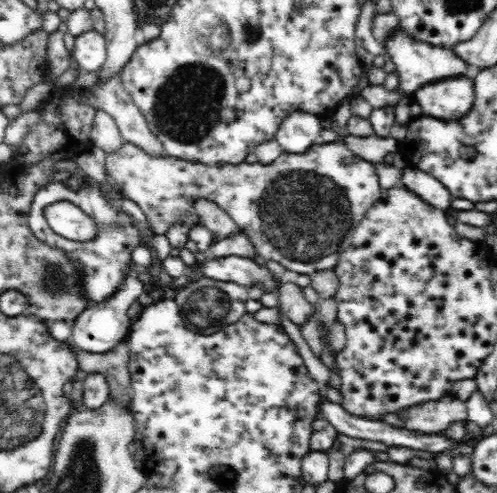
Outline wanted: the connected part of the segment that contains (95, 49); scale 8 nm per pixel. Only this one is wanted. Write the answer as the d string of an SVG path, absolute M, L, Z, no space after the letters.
M92 29L75 36L72 54L80 69L98 70L107 59L107 40L103 31Z

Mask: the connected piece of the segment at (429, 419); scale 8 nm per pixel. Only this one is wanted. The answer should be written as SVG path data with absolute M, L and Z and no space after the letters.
M448 394L438 400L408 406L396 414L404 429L424 435L442 435L453 422L467 420L467 406L465 401Z

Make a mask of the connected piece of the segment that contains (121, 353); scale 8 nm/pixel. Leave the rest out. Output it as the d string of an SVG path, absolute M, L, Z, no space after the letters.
M126 342L103 354L92 354L74 348L79 368L88 373L98 373L109 383L110 399L129 403L133 389L129 374L129 347Z

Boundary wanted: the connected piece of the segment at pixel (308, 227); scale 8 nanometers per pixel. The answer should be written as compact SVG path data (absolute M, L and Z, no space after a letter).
M340 140L312 145L302 154L283 152L273 163L244 162L220 166L206 166L168 155L151 156L135 143L122 142L117 151L106 157L105 163L107 174L114 179L117 188L143 210L155 235L164 234L174 224L202 224L194 204L197 200L212 201L232 217L242 233L249 236L255 252L262 258L279 262L283 270L308 275L335 268L350 231L380 198L383 189L374 166L375 163L358 157Z

